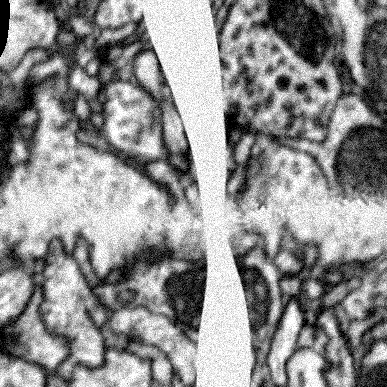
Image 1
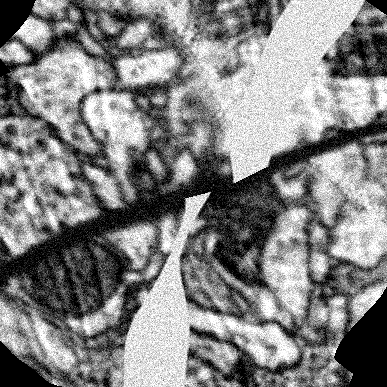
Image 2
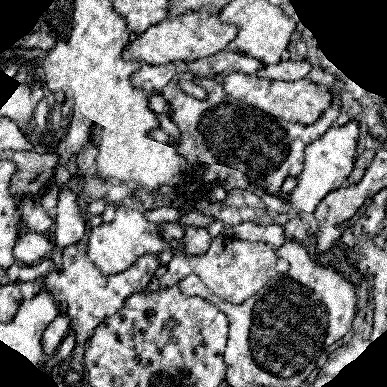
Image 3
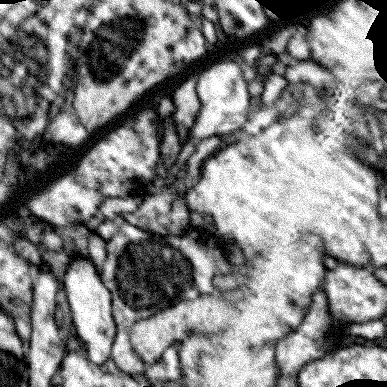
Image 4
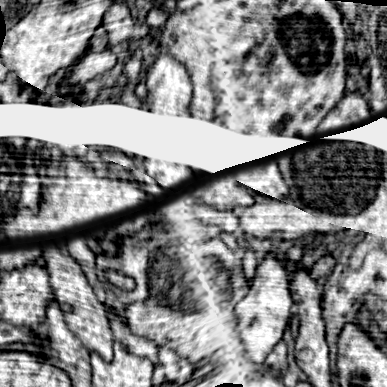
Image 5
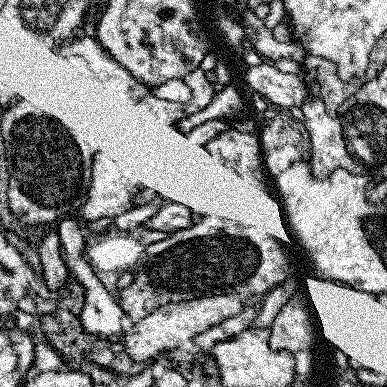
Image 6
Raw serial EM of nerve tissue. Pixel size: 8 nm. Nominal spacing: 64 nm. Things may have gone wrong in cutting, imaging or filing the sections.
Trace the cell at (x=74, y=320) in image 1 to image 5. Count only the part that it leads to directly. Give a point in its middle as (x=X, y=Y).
(x=82, y=314)

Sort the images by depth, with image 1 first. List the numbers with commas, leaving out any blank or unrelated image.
1, 4, 5, 3, 2, 6

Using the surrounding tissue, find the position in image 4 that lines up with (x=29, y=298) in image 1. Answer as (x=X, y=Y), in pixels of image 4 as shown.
(x=330, y=295)

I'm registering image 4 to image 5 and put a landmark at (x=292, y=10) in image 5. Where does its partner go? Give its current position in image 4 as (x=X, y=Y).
(x=126, y=19)

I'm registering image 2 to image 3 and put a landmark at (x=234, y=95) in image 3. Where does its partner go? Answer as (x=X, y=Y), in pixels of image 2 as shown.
(x=287, y=209)

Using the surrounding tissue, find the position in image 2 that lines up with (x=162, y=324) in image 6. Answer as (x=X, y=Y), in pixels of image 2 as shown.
(x=275, y=273)

